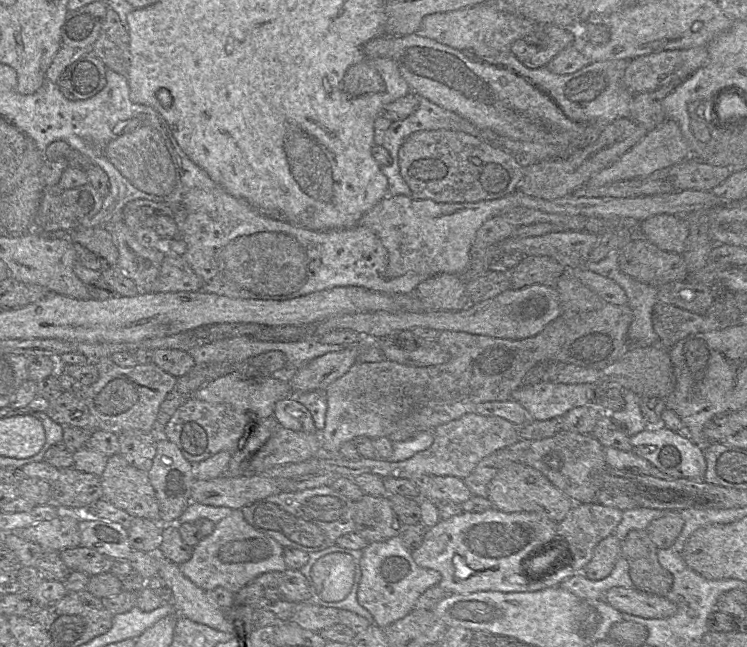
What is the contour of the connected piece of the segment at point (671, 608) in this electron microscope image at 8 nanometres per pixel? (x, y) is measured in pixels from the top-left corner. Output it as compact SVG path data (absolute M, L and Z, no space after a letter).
M614 587L603 599L621 613L642 618L667 618L677 612L677 605L666 596L655 595L637 588Z

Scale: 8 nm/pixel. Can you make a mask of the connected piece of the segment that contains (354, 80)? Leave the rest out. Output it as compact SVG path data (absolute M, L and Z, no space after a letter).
M365 62L351 66L344 76L344 90L353 96L383 92L385 87L378 71Z

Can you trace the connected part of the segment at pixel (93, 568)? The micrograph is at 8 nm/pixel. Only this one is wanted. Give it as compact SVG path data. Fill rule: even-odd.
M78 546L60 551L59 557L70 571L78 571L87 576L110 573L112 560L95 550Z

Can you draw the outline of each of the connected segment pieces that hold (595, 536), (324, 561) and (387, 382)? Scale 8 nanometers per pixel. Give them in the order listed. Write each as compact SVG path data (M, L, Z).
M599 503L576 504L566 515L565 519L558 523L556 539L562 538L565 543L559 544L556 551L560 556L561 548L565 550L562 556L573 568L583 572L591 561L596 546L609 535L613 535L621 522L623 511L618 508L607 507Z
M333 545L324 550L310 553L308 562L300 569L311 586L312 602L340 610L351 611L374 624L372 614L360 605L358 589L362 576L361 559L363 550L351 550Z
M605 303L600 308L585 312L580 315L577 315L571 319L562 319L558 317L552 323L550 323L545 329L539 334L519 339L519 340L510 340L503 338L495 338L486 335L477 335L461 331L449 331L444 330L440 331L436 341L438 344L445 349L449 355L450 359L444 364L428 367L415 367L400 364L394 361L386 360L380 362L355 362L350 369L342 377L334 381L326 390L327 398L327 413L326 413L326 423L325 427L321 432L322 440L322 455L325 453L328 454L339 454L341 446L349 441L354 441L359 437L368 437L370 439L376 439L381 437L388 438L389 435L394 433L399 427L402 426L414 426L419 431L433 431L435 428L444 425L450 421L461 418L466 414L474 413L476 406L483 402L492 402L492 401L506 401L511 399L512 393L524 385L524 378L534 366L539 363L551 363L551 362L563 362L569 364L575 364L578 366L592 368L596 370L603 370L616 360L618 360L627 350L628 347L628 330L632 322L632 313L628 305L613 305Z

